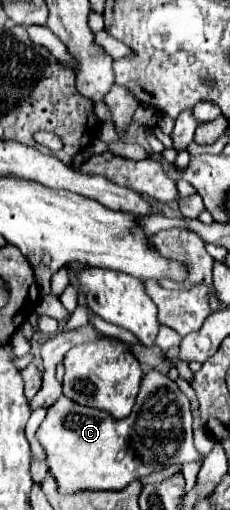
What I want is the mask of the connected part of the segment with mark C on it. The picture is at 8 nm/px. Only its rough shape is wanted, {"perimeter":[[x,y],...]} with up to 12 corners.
{"perimeter":[[158,370],[130,416],[60,396],[36,438],[62,494],[200,458]]}

